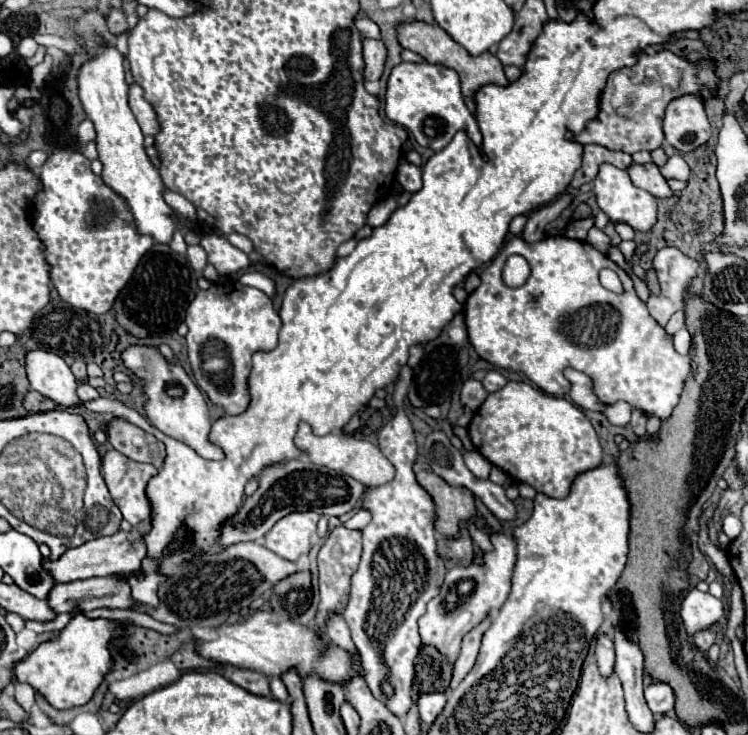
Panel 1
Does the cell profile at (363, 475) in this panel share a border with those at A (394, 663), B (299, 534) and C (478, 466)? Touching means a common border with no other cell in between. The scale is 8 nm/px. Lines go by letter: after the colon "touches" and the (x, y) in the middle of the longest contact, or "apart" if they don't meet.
A: touches (390, 462)
B: apart
C: apart

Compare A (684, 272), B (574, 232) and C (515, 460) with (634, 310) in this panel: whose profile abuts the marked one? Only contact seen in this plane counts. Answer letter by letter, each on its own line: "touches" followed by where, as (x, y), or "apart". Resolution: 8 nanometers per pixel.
A: touches (652, 316)
B: touches (575, 238)
C: touches (545, 392)

